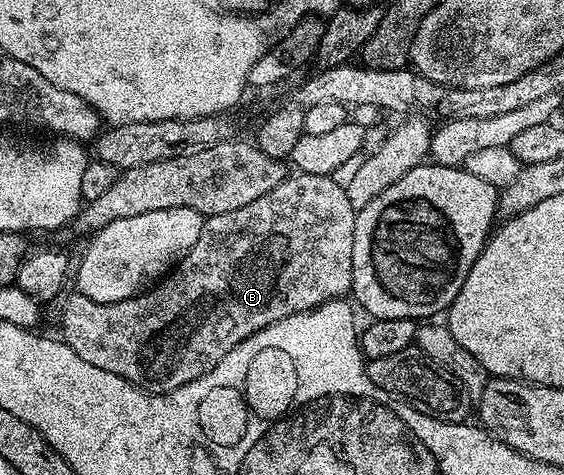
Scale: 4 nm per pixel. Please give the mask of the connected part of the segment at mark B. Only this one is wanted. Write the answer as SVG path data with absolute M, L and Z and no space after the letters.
M299 174L289 175L270 194L262 194L255 202L249 202L238 210L230 210L226 214L214 214L207 217L202 226L202 234L198 234L198 242L190 246L190 250L184 259L163 277L159 282L151 285L138 296L131 296L122 302L94 302L94 298L86 298L86 294L79 291L67 299L67 305L63 309L62 320L58 325L65 344L82 358L82 362L91 362L98 366L98 370L106 370L110 374L118 374L126 382L130 382L133 388L140 388L144 392L169 392L178 390L178 386L186 386L195 380L201 380L206 373L214 370L234 346L238 346L246 338L250 338L256 332L261 332L266 326L278 322L287 316L293 316L299 312L309 312L324 304L327 300L339 300L347 297L352 290L352 255L354 254L354 222L356 221L357 209L350 206L348 190L338 186L330 176L322 174Z

